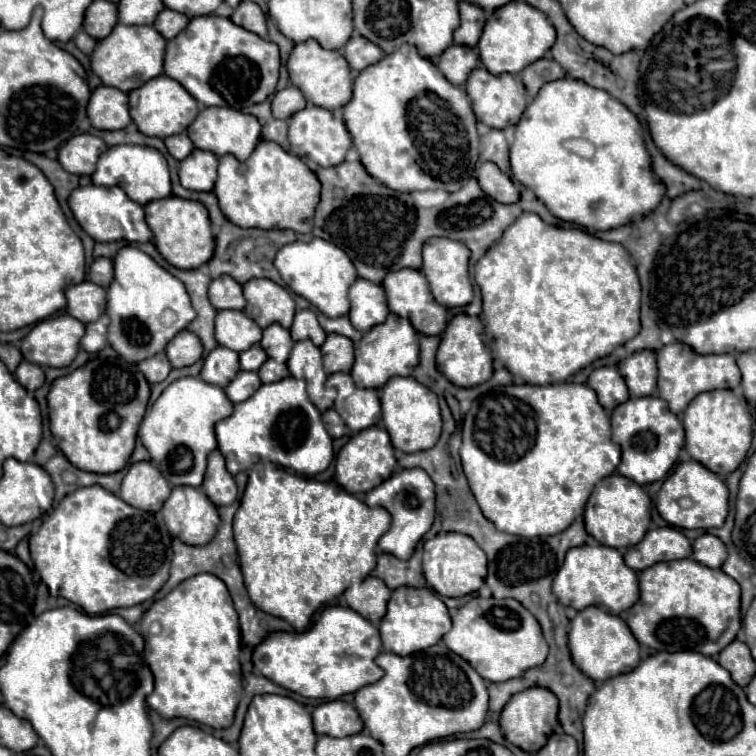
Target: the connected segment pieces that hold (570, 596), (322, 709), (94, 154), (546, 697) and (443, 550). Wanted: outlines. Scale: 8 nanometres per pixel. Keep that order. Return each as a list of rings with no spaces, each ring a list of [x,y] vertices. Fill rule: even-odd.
[[[580,545],[568,551],[562,569],[554,577],[552,591],[562,605],[578,611],[594,605],[612,615],[620,615],[638,601],[638,577],[630,567],[626,567],[618,549],[606,545]]]
[[[326,701],[318,705],[312,713],[312,719],[314,719],[314,731],[318,735],[348,737],[364,729],[358,711],[354,709],[354,705],[346,701]]]
[[[82,133],[82,135],[72,137],[58,151],[58,161],[68,173],[92,175],[96,161],[100,153],[104,153],[104,149],[106,149],[106,143],[102,143],[102,139],[90,133]]]
[[[530,687],[526,691],[520,691],[520,693],[512,695],[512,699],[502,709],[498,723],[500,723],[500,729],[502,729],[504,737],[512,745],[520,747],[522,751],[536,753],[546,745],[554,725],[558,723],[558,699],[550,689]]]
[[[438,533],[424,543],[424,577],[442,597],[464,597],[482,587],[486,579],[486,553],[474,539],[462,533]]]

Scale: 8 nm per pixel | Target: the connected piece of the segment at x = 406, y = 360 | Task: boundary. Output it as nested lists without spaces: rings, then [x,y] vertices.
[[[394,313],[388,315],[388,319],[370,331],[364,333],[362,341],[358,343],[354,355],[354,365],[352,365],[352,379],[356,387],[366,387],[366,389],[378,389],[382,387],[390,377],[394,375],[412,375],[412,369],[418,365],[418,331],[410,327],[408,319],[402,319]]]

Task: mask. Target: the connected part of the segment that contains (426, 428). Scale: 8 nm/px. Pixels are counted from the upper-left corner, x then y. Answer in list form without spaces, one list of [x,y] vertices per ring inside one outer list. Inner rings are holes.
[[[394,377],[380,389],[382,423],[392,439],[392,445],[404,453],[424,451],[436,445],[442,429],[438,397],[414,377]]]

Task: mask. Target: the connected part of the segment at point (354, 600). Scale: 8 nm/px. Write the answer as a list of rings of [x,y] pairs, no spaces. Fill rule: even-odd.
[[[366,577],[360,583],[350,585],[344,591],[344,599],[350,609],[358,611],[364,619],[378,625],[386,613],[386,603],[390,599],[390,589],[378,577]]]

